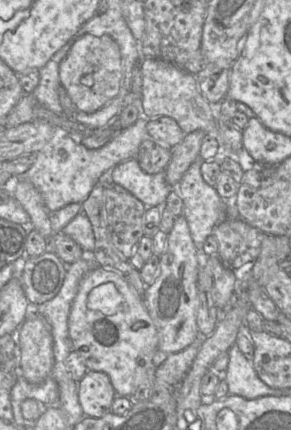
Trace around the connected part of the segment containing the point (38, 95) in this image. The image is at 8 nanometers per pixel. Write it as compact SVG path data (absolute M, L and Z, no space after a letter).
M70 40L49 61L39 69L40 81L32 92L38 104L44 106L56 115L65 115L59 102L59 87L62 86L59 77L59 65L67 55L74 40Z

